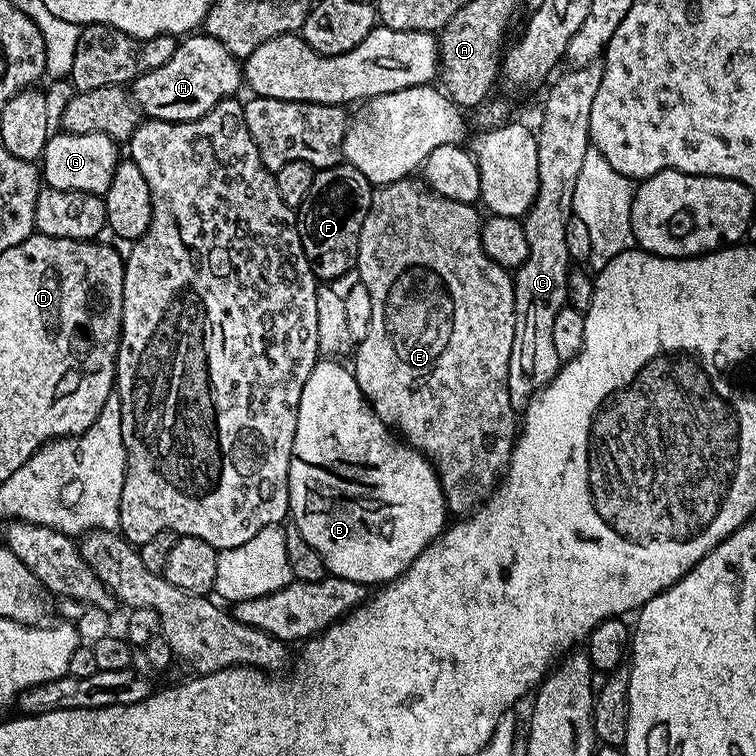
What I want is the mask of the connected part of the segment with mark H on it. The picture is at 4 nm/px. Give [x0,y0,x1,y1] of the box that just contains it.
[130,34,242,122]

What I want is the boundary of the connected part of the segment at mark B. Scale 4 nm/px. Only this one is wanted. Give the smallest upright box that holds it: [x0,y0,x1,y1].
[288,359,446,586]

